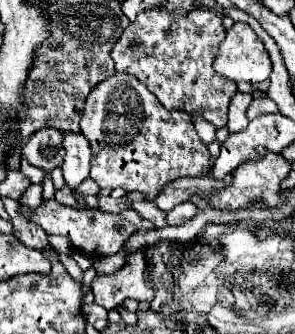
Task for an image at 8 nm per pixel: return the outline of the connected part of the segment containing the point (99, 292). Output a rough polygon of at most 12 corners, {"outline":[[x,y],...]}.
{"outline":[[143,252],[121,270],[95,276],[95,302],[107,310],[125,298],[151,302]]}

